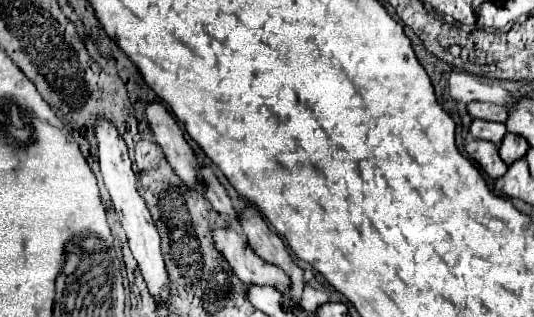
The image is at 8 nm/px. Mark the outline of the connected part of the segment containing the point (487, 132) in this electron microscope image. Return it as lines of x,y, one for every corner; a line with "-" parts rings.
472,120
470,136
478,140
490,140
500,144
506,134
506,126
502,122
488,122
488,120

